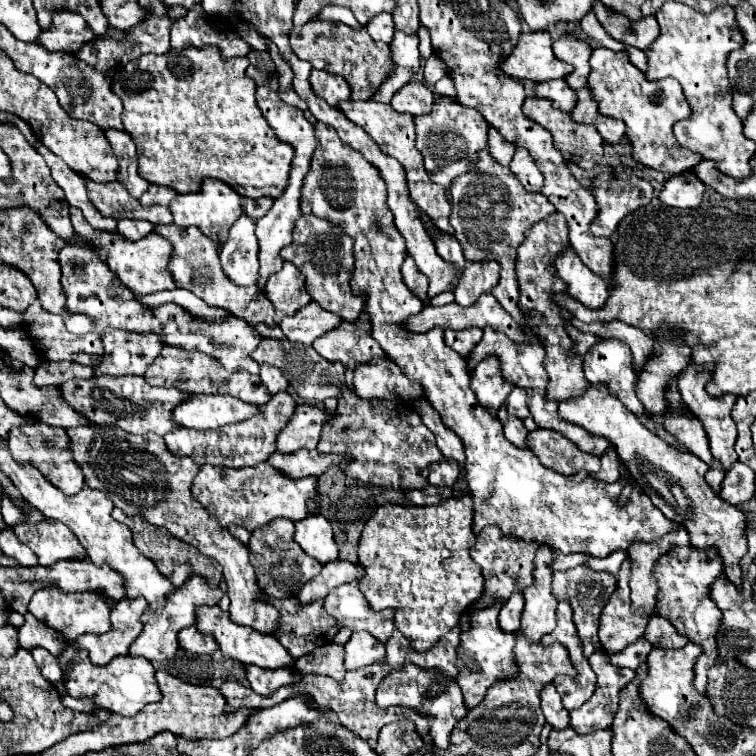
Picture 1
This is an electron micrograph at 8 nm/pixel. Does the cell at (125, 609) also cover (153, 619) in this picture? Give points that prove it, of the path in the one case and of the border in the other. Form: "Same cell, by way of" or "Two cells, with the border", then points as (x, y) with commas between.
Two cells, with the border (129, 655), (130, 646), (134, 643), (134, 640), (137, 640), (138, 636), (142, 633), (143, 624), (141, 621), (141, 617), (149, 607)

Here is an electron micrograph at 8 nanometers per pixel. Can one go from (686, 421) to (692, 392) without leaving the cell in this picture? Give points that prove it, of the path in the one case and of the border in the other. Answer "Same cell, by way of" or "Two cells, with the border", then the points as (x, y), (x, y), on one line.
Two cells, with the border (678, 377), (677, 387), (682, 395), (682, 400), (685, 400), (686, 406), (702, 421), (709, 440), (710, 452), (715, 459), (719, 460), (725, 471)

